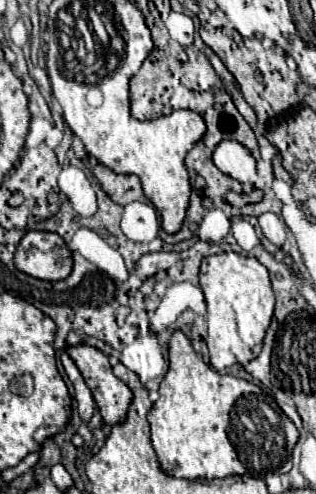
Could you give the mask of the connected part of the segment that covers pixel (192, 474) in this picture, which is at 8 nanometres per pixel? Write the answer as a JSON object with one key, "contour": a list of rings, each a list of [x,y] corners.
{"contour":[[[175,330],[169,344],[169,370],[159,386],[159,400],[149,412],[151,442],[163,470],[175,478],[225,478],[231,474],[247,474],[263,478],[265,474],[285,474],[291,470],[291,452],[299,440],[295,424],[279,412],[277,404],[263,390],[243,378],[217,374],[193,350],[189,338]]]}

